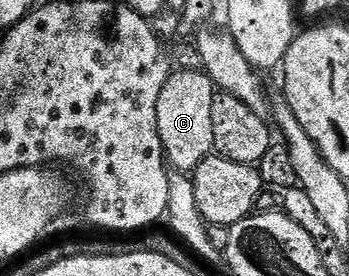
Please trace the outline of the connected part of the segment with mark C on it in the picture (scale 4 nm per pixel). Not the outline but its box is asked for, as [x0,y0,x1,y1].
[156,70,216,173]

